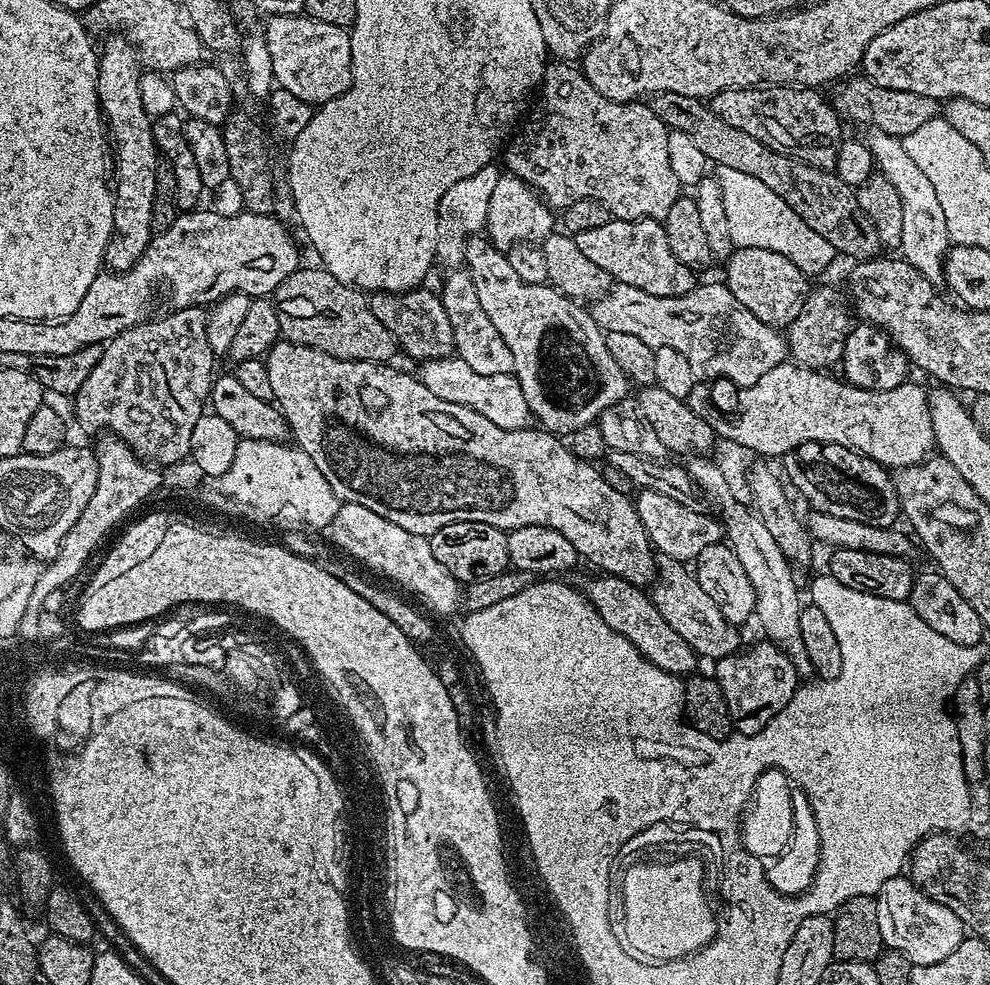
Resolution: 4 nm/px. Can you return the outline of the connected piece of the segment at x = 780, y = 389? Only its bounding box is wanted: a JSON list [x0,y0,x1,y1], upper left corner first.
[687,362,936,470]

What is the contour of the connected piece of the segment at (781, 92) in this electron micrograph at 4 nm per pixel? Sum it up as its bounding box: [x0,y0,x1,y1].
[710,86,842,169]

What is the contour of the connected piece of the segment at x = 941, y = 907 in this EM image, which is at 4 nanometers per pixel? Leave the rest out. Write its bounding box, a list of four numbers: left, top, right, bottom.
[874,875,966,966]

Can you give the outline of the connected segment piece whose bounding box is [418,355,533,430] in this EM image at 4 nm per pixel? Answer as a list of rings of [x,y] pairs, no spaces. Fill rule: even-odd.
[[[455,355],[423,361],[419,368],[418,375],[422,386],[426,386],[426,390],[431,390],[438,398],[446,398],[446,402],[454,402],[458,406],[478,410],[478,414],[490,418],[494,426],[502,426],[506,430],[518,430],[529,427],[533,419],[530,406],[526,402],[526,394],[522,394],[522,386],[512,372],[478,374]]]

